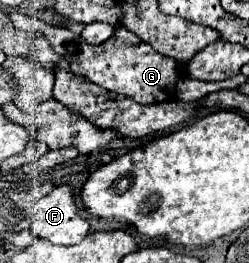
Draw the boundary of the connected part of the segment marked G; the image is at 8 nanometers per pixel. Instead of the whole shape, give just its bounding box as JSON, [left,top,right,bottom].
[41,24,179,106]

